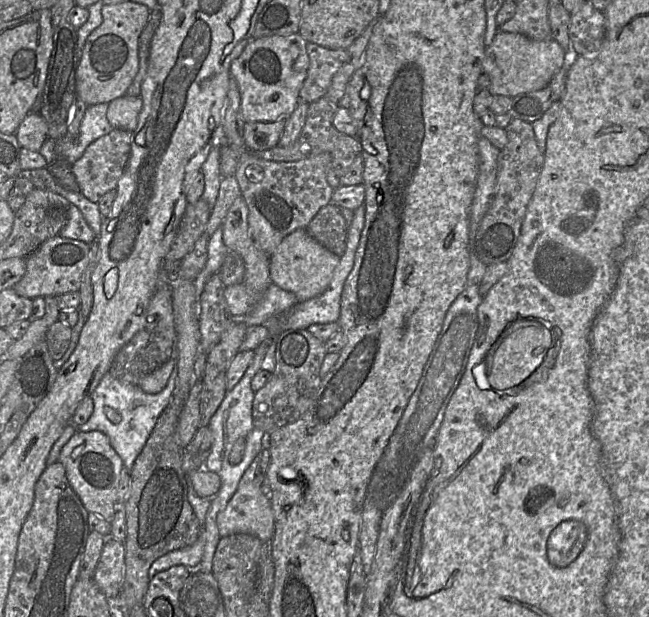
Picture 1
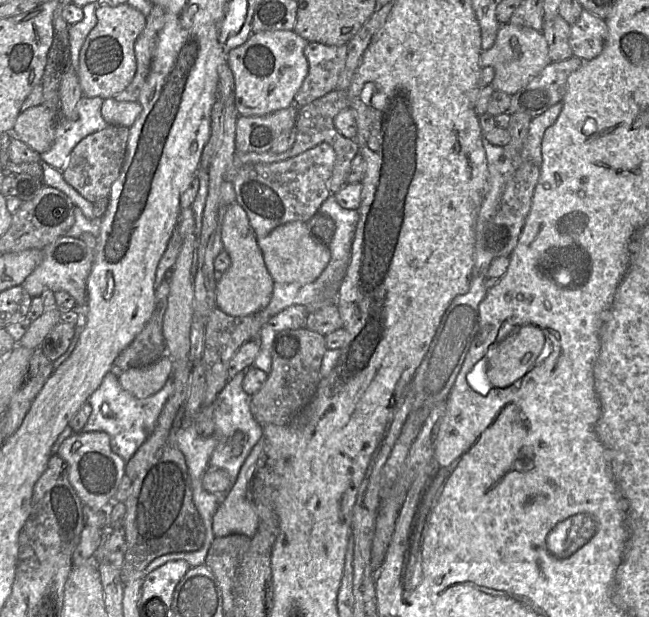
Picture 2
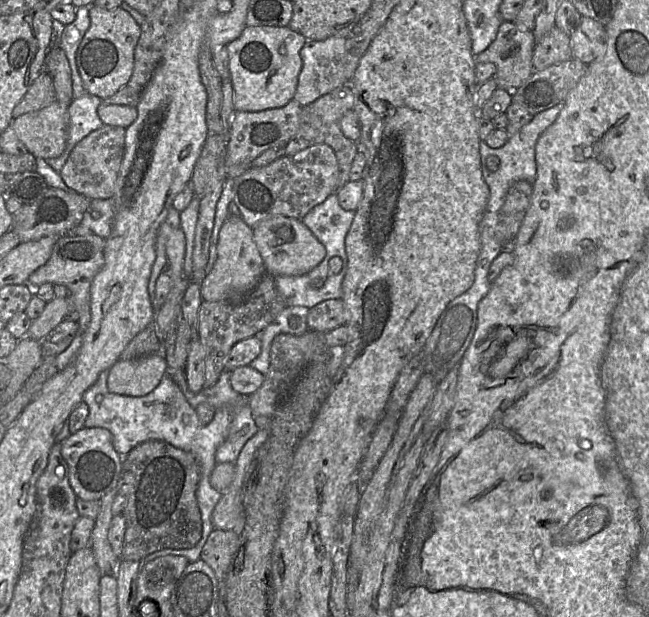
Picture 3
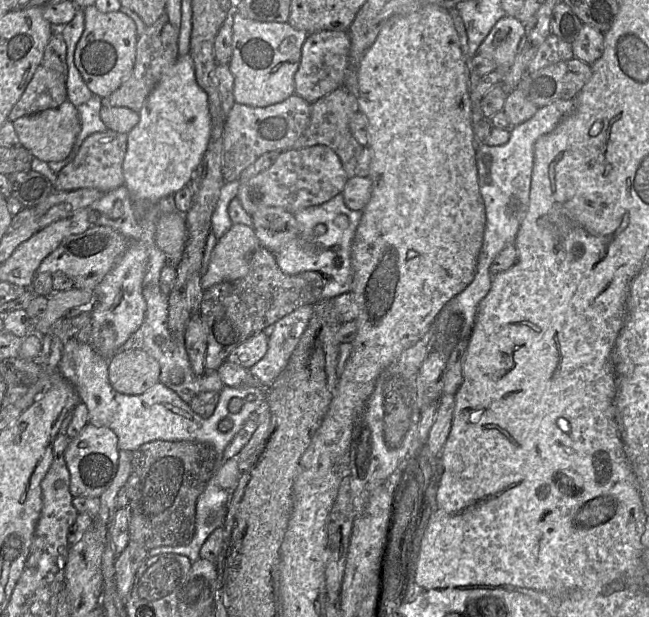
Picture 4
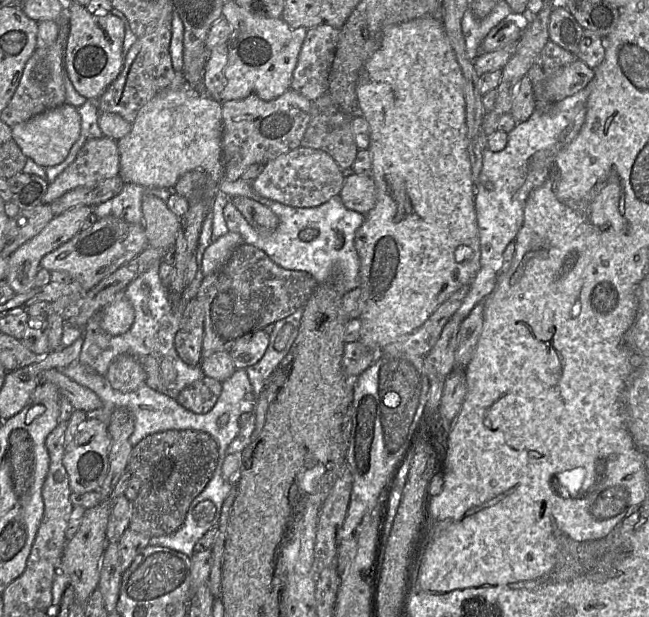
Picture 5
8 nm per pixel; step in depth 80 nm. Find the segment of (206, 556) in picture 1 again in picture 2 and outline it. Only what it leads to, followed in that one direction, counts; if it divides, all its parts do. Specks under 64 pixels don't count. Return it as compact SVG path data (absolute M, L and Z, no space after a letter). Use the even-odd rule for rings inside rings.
M242 370L229 379L216 400L202 406L201 415L211 417L214 422L214 435L217 445L210 457L210 468L221 468L228 472L232 486L253 446L264 437L263 427L255 420L251 412L251 396L242 387L246 370Z

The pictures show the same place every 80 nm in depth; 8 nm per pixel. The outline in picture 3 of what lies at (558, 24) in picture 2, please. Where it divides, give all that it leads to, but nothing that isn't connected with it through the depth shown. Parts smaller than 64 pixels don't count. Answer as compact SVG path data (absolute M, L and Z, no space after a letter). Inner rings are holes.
M554 26L534 48L532 64L534 71L543 70L573 58L570 36Z

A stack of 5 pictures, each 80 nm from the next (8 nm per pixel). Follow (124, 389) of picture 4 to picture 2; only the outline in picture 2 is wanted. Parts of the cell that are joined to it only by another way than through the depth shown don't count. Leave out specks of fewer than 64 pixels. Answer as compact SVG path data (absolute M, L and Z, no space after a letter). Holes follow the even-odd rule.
M166 354L157 362L129 368L118 375L123 389L137 398L147 398L163 388L172 373L173 360Z

